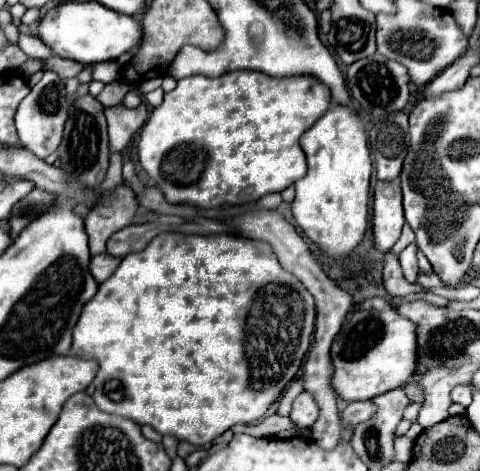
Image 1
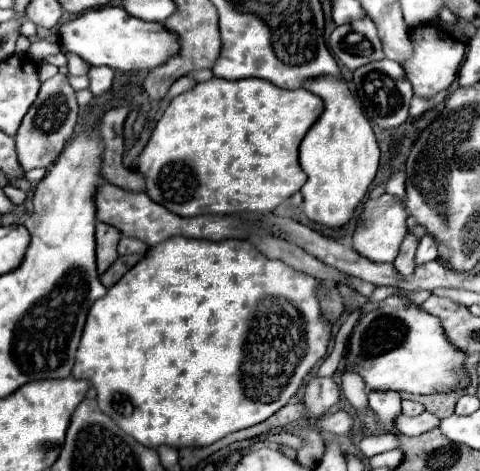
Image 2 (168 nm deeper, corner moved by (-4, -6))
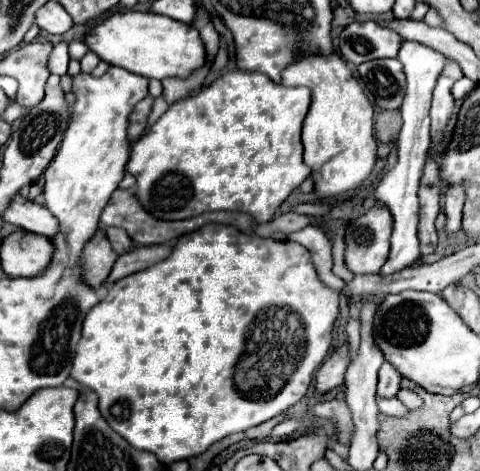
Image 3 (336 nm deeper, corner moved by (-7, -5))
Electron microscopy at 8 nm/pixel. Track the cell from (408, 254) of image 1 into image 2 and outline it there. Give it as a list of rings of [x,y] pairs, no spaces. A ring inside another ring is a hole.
[[[431,235],[421,237],[419,247],[417,247],[417,255],[415,255],[417,265],[419,265],[419,263],[427,263],[427,261],[437,259],[437,257],[439,257],[439,255],[437,255],[437,241],[435,241]]]

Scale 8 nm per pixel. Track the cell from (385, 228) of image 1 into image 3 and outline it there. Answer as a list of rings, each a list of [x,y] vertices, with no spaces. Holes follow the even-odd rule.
[[[374,204],[346,228],[346,268],[354,274],[378,272],[388,260],[388,238],[392,234],[392,214],[386,206]]]

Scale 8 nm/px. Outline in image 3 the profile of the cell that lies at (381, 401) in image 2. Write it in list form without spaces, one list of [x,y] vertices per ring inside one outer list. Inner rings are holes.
[[[384,362],[380,368],[380,378],[378,378],[378,396],[380,398],[396,398],[400,390],[400,374]]]

